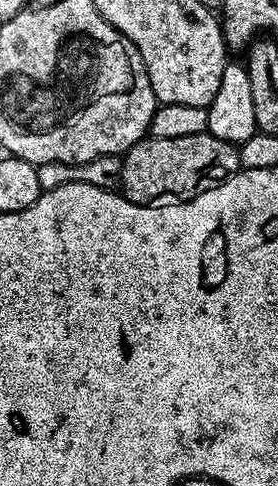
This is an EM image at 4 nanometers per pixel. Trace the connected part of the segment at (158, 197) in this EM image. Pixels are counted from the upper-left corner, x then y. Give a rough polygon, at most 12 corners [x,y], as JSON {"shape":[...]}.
{"shape":[[207,131],[145,137],[119,190],[143,207],[179,203],[241,170],[240,148]]}

